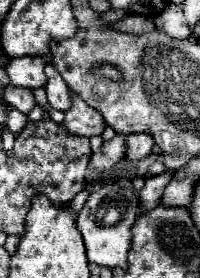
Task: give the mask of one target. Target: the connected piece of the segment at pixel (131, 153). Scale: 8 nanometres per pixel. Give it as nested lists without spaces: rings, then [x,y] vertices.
[[[131,134],[127,136],[127,150],[125,150],[125,158],[127,160],[141,160],[145,156],[149,156],[153,150],[153,140],[147,134]]]

